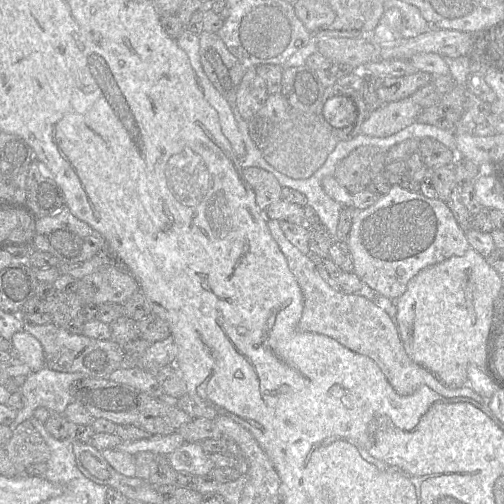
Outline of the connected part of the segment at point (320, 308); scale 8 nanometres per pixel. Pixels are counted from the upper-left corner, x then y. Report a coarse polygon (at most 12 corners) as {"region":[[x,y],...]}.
{"region":[[268,218],[304,298],[298,330],[323,334],[371,358],[401,396],[449,389],[406,353],[398,328],[374,301],[334,289],[312,256]]}

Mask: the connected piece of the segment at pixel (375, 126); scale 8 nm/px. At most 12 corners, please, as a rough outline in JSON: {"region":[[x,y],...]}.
{"region":[[411,97],[370,111],[361,132],[390,136],[415,122]]}

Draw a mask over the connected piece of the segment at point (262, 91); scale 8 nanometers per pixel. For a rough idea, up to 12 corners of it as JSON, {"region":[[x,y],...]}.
{"region":[[251,67],[237,89],[235,107],[248,121],[265,104],[264,80]]}

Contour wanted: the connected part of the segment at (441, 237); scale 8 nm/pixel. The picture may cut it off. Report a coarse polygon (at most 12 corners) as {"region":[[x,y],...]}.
{"region":[[392,185],[355,209],[353,272],[397,300],[470,248],[448,203]]}

